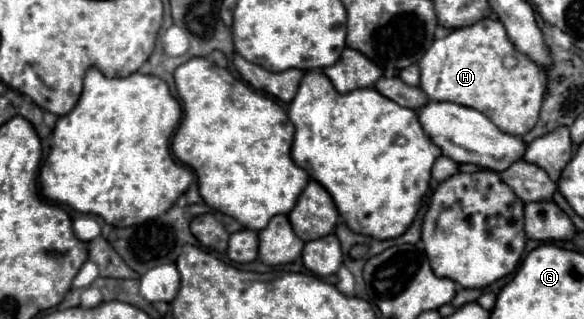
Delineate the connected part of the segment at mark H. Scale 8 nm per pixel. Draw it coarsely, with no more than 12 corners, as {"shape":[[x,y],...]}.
{"shape":[[497,19],[437,39],[419,61],[431,101],[481,111],[523,137],[545,71]]}

